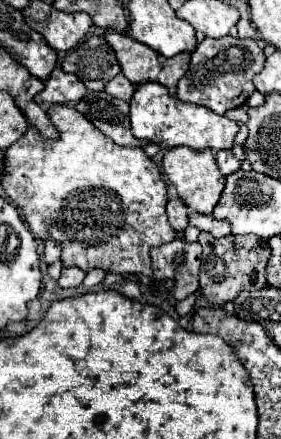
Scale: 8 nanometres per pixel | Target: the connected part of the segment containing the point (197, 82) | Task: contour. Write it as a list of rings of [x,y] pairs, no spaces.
[[[220,37],[220,39],[204,39],[196,51],[192,53],[188,73],[178,81],[178,99],[194,105],[202,105],[212,109],[218,115],[224,115],[228,109],[240,107],[248,101],[254,91],[252,77],[256,71],[264,67],[264,53],[254,39],[238,39],[238,37]]]

